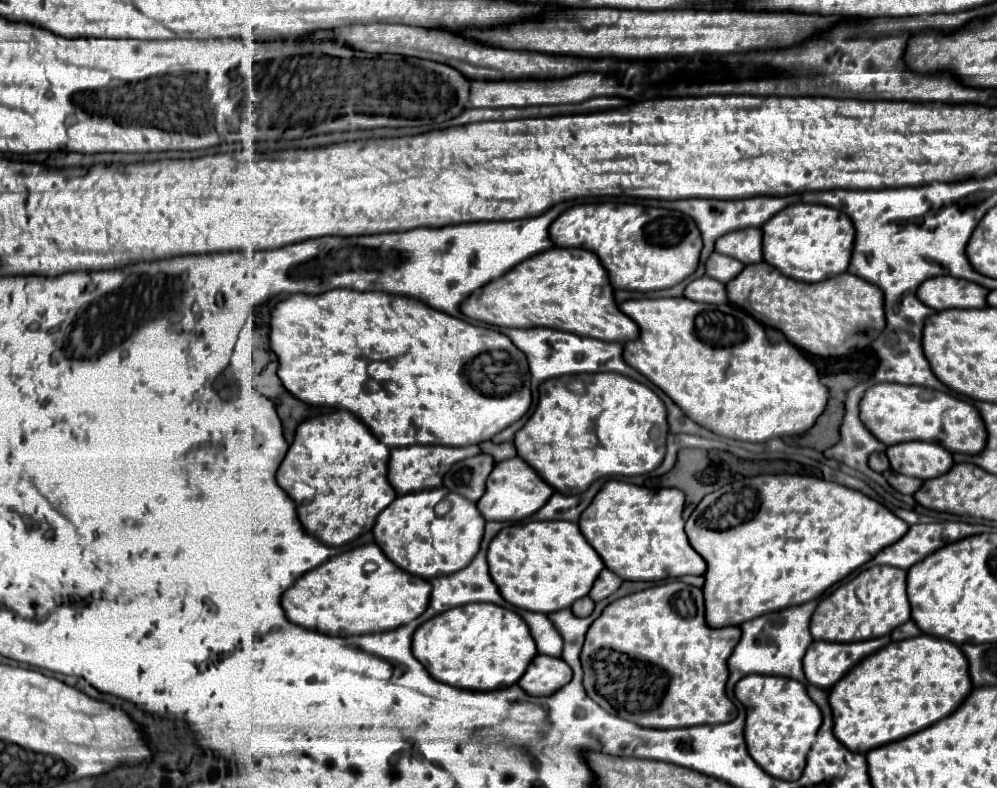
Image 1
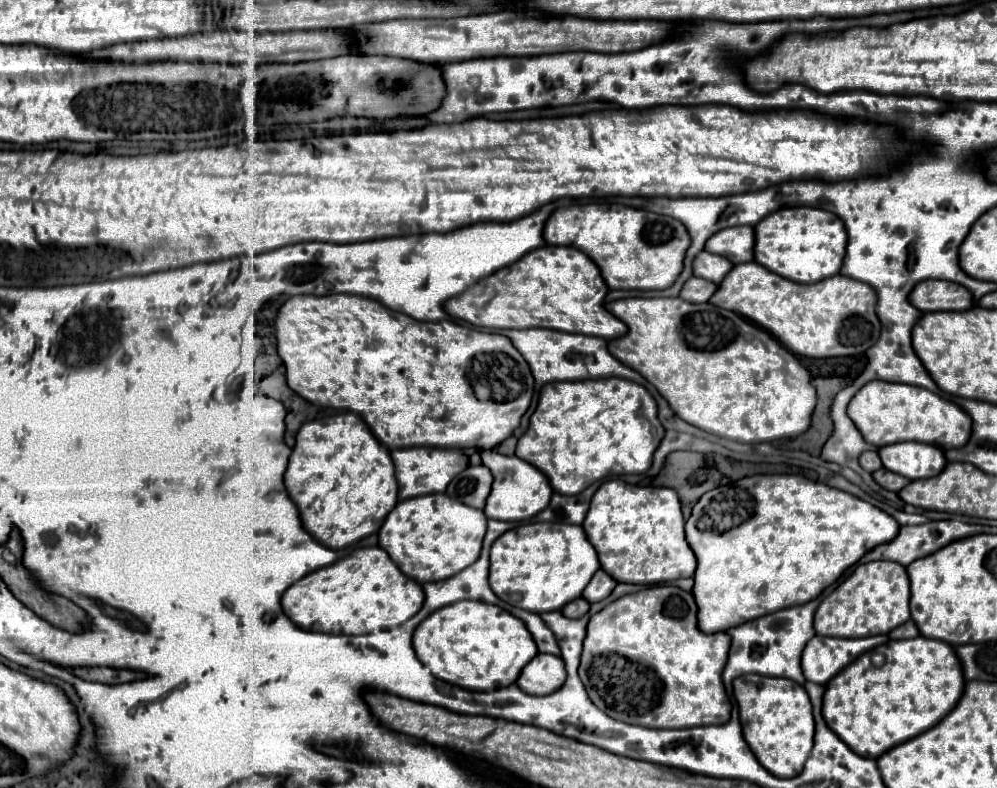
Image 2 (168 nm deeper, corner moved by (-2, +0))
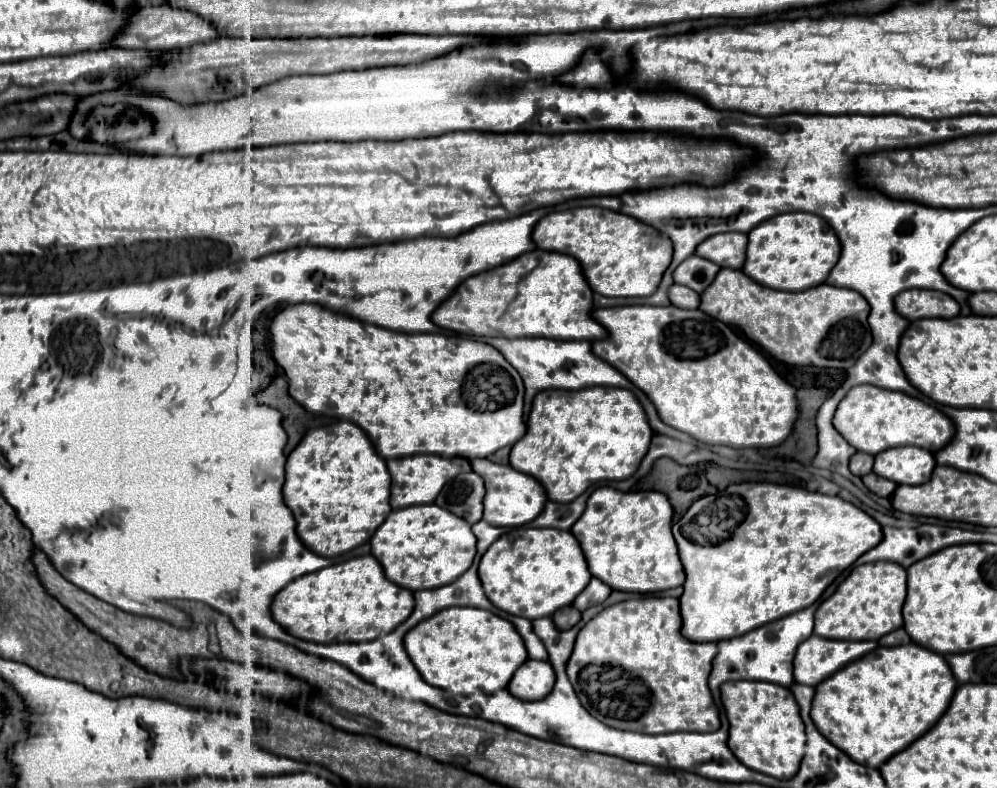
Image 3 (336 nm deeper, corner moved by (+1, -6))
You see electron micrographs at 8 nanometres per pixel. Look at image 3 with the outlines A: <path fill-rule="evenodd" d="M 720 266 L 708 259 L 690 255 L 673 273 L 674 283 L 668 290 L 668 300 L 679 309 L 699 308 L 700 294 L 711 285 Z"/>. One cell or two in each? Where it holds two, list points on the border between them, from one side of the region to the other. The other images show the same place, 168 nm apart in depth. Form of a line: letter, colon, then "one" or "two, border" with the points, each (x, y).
A: two, border (674, 283), (688, 286), (699, 294)

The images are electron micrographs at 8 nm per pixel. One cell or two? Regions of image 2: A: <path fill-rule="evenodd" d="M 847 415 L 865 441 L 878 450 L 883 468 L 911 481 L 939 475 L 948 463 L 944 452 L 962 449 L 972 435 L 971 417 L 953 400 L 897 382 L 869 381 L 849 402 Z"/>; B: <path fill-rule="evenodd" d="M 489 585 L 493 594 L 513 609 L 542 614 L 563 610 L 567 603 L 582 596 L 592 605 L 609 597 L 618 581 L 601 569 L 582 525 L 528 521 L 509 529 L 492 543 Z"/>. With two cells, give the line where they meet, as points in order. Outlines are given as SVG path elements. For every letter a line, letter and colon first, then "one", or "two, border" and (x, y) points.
A: two, border (877, 449), (884, 444), (892, 442), (918, 440), (932, 443), (944, 451)
B: two, border (600, 569), (588, 580), (587, 585), (582, 590), (582, 595)

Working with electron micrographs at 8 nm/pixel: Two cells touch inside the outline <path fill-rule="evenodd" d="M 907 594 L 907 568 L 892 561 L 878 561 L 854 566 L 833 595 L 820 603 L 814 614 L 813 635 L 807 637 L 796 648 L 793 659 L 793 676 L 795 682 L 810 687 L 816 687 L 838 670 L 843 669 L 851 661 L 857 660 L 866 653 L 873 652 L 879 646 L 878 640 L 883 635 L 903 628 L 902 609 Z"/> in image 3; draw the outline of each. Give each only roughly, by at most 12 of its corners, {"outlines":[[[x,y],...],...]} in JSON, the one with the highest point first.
{"outlines":[[[854,566],[813,634],[877,641],[903,628],[907,568]],[[813,634],[796,648],[794,680],[816,687],[873,652],[873,640]]]}

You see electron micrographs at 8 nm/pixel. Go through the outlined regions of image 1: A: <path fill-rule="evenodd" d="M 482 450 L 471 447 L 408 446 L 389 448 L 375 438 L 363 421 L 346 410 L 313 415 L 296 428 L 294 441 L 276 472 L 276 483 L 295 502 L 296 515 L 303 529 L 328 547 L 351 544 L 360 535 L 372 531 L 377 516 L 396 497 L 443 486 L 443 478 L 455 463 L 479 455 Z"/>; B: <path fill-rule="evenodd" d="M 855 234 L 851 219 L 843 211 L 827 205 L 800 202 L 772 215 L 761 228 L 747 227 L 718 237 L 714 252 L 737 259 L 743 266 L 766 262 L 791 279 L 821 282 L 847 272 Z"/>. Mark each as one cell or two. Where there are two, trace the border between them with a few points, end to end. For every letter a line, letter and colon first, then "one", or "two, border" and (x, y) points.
A: two, border (390, 448), (386, 478), (398, 495)
B: two, border (760, 228), (761, 245), (763, 261)

